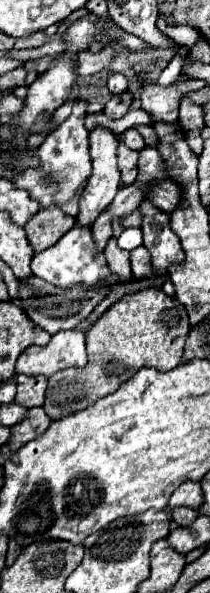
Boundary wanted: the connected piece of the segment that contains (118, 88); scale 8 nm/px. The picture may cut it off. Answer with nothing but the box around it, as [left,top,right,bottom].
[107,74,127,94]

